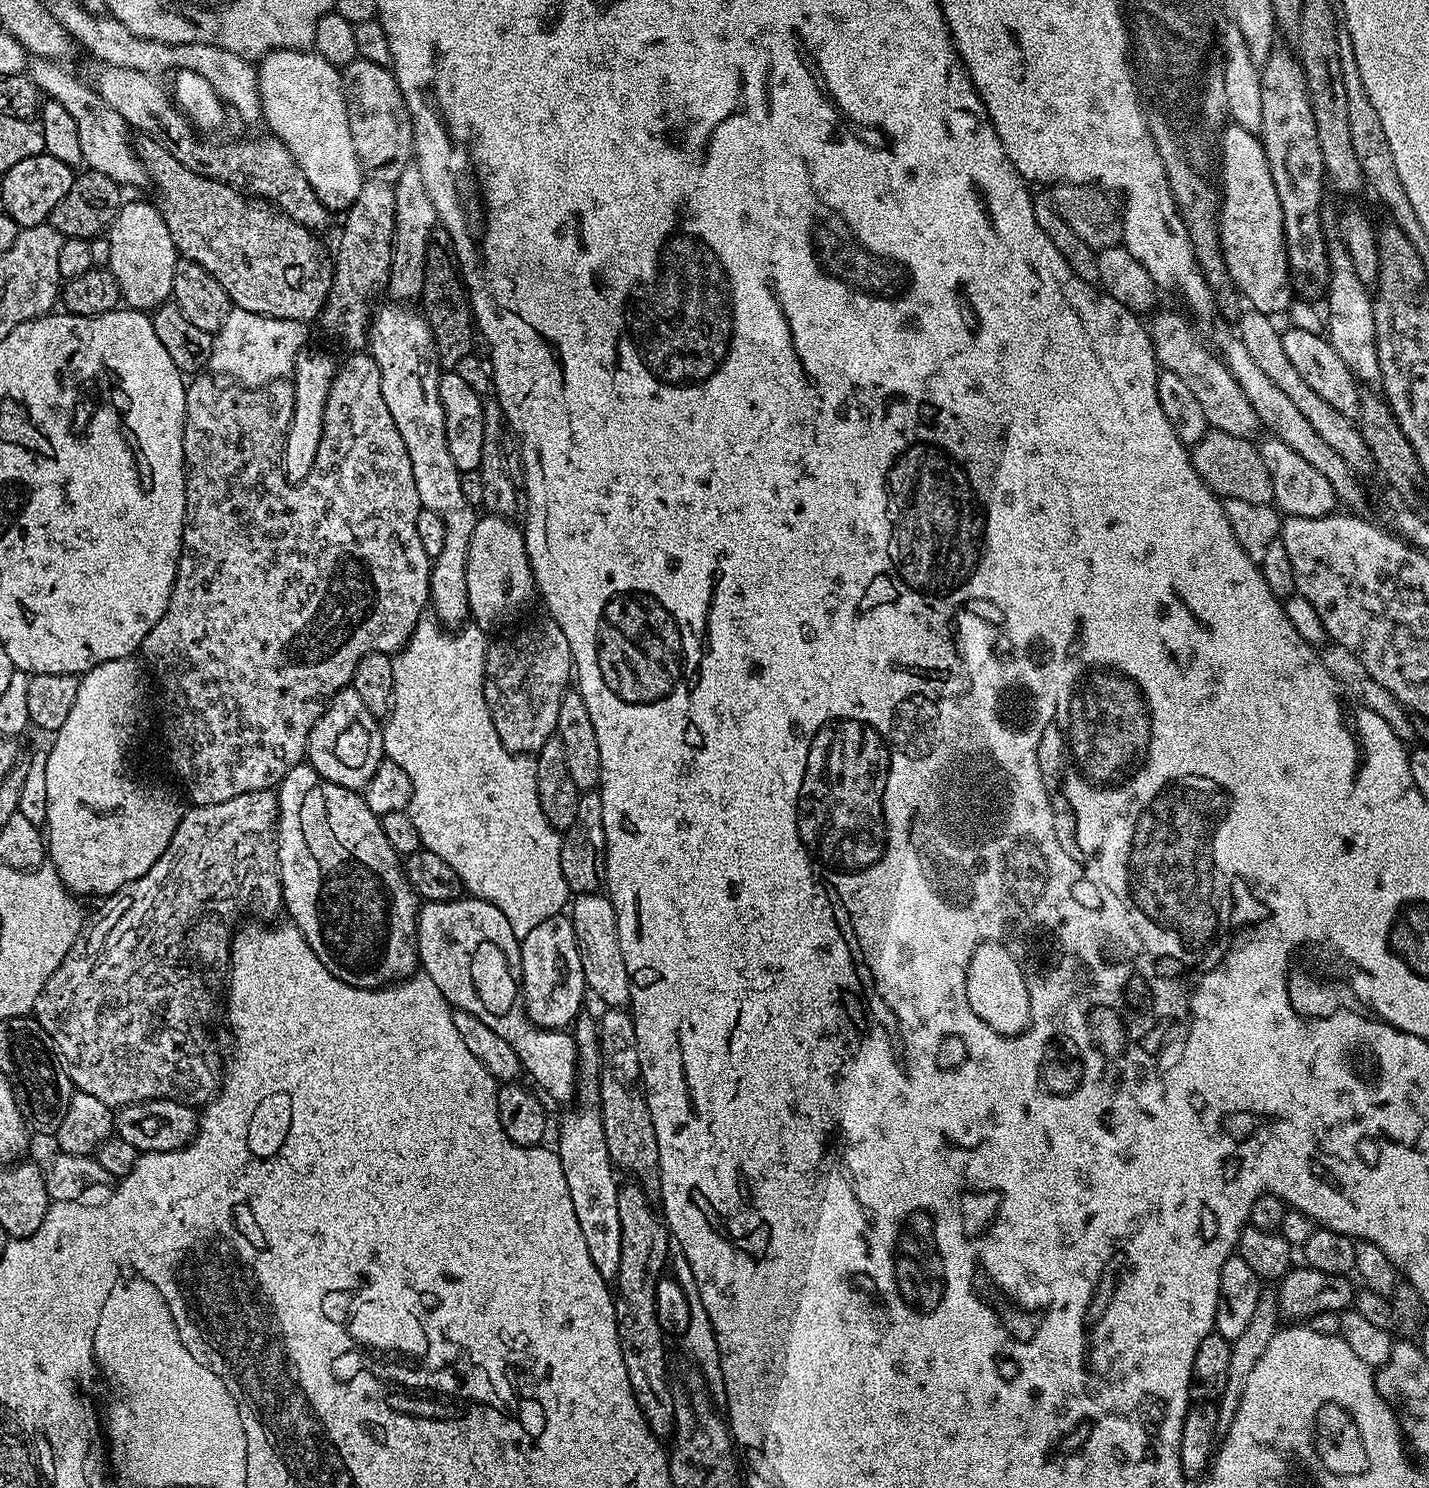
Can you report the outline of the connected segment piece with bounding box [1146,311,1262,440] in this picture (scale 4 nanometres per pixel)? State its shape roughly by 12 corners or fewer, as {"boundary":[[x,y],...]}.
{"boundary":[[1176,312],[1146,324],[1157,365],[1186,382],[1215,431],[1262,423],[1224,361]]}

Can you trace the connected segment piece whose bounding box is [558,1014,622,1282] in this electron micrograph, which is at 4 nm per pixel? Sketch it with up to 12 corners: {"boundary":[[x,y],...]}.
{"boundary":[[575,1021],[575,1103],[560,1120],[562,1174],[590,1253],[622,1262],[618,1179],[600,1113],[600,1030]]}

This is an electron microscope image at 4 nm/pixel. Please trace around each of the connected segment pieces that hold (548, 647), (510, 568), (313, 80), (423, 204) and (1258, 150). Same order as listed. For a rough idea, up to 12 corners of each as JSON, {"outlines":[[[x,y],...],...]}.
{"outlines":[[[551,618],[489,643],[484,700],[509,754],[556,735],[574,676]],[[479,517],[467,555],[468,609],[510,621],[535,591],[523,531]],[[283,48],[256,73],[267,131],[318,202],[347,213],[366,177],[341,69]],[[419,168],[394,187],[386,292],[416,302],[438,221]],[[1259,135],[1220,138],[1228,279],[1275,317],[1294,300]]]}

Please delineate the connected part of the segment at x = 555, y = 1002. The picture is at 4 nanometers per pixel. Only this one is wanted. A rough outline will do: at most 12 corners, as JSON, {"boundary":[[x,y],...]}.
{"boundary":[[567,915],[520,942],[524,1011],[564,1030],[586,997]]}

